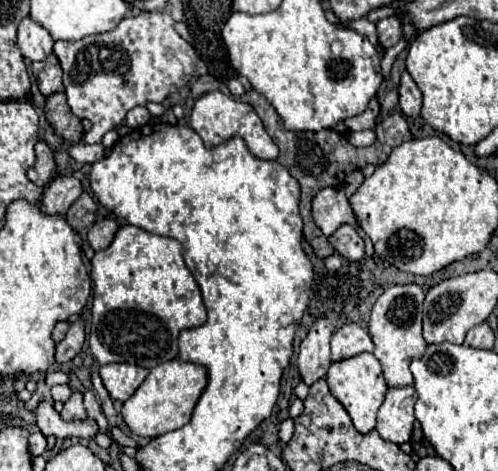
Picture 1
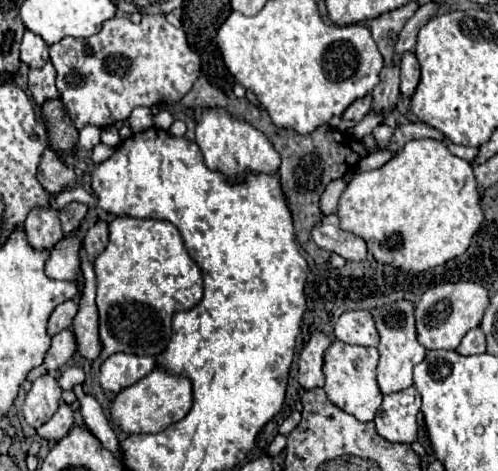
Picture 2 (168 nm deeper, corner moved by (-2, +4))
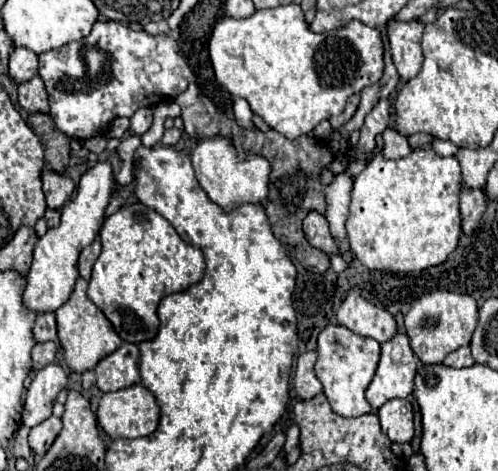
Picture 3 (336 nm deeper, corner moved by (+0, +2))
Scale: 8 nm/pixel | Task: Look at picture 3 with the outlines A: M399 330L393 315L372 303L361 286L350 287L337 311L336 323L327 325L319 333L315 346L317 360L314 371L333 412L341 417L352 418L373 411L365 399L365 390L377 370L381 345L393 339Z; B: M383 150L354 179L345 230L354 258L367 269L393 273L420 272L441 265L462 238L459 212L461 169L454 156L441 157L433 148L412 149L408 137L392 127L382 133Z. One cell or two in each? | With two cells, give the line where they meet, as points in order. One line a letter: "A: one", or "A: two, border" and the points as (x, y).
A: two, border (336, 323), (344, 325), (358, 334), (374, 338), (381, 344)
B: two, border (414, 150), (398, 158), (387, 158), (382, 152)

